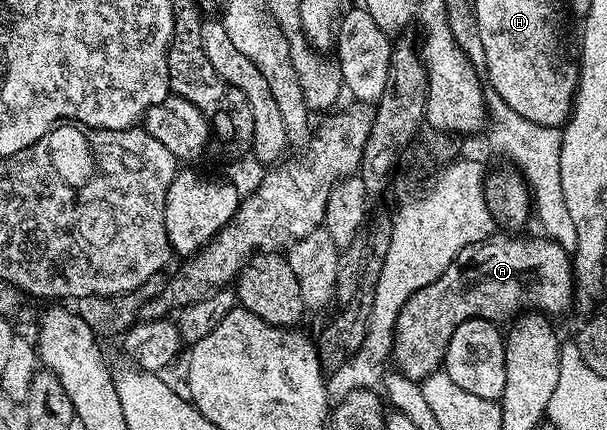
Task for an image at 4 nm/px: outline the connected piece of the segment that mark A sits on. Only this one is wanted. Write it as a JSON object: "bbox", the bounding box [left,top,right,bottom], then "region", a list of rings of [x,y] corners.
{"bbox":[390,234,574,381],"region":[[[524,234],[500,235],[487,236],[482,242],[470,242],[470,246],[460,251],[458,258],[442,270],[437,280],[430,282],[430,286],[422,286],[422,290],[402,306],[394,326],[390,357],[395,371],[410,380],[423,381],[429,372],[435,372],[443,365],[446,346],[450,346],[454,330],[467,320],[491,320],[500,326],[503,320],[511,321],[529,305],[552,318],[573,307],[574,285],[569,252],[543,234],[536,234],[533,240],[520,236]]]}

